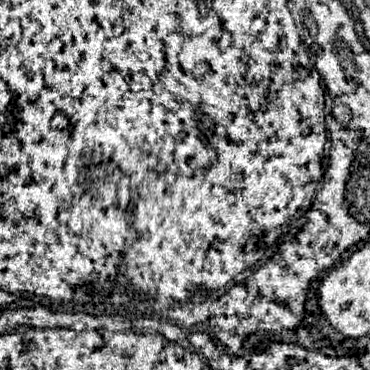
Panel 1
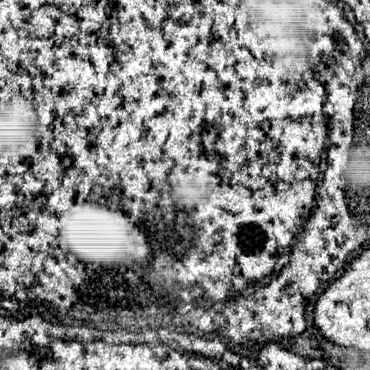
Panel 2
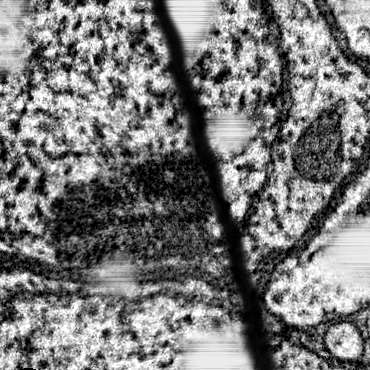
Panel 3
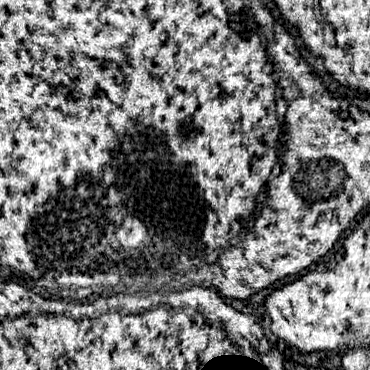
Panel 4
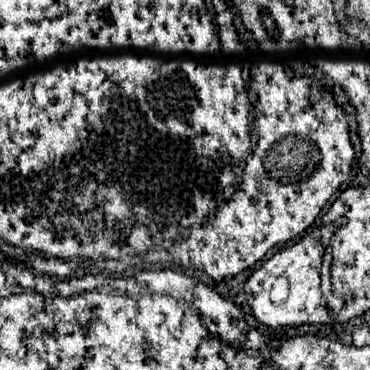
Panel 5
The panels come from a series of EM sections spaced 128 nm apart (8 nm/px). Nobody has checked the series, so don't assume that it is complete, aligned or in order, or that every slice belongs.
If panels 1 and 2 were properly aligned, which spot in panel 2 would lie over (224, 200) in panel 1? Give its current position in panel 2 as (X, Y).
(240, 212)

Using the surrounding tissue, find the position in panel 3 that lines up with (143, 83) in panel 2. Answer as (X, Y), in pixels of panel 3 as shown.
(145, 34)

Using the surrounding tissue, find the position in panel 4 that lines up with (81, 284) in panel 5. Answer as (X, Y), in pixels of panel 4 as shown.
(96, 302)

